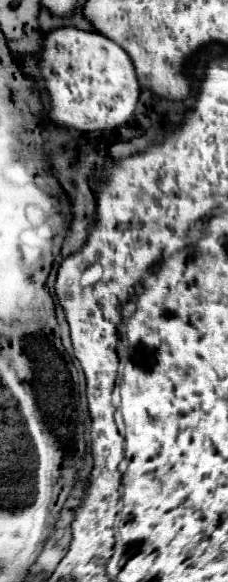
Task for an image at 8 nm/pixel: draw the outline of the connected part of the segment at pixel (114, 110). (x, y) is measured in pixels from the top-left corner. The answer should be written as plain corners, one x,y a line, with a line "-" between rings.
63,27
45,38
41,72
50,96
48,117
58,126
81,132
109,130
125,124
139,100
139,84
127,52
97,32

